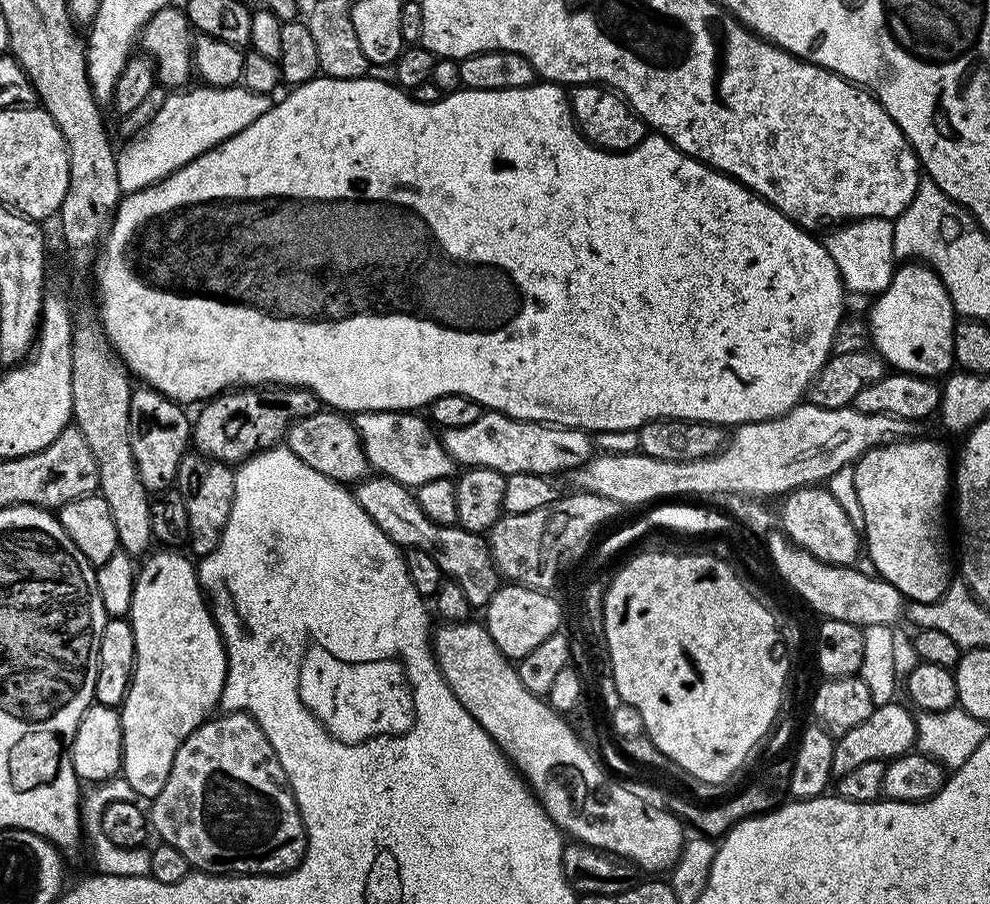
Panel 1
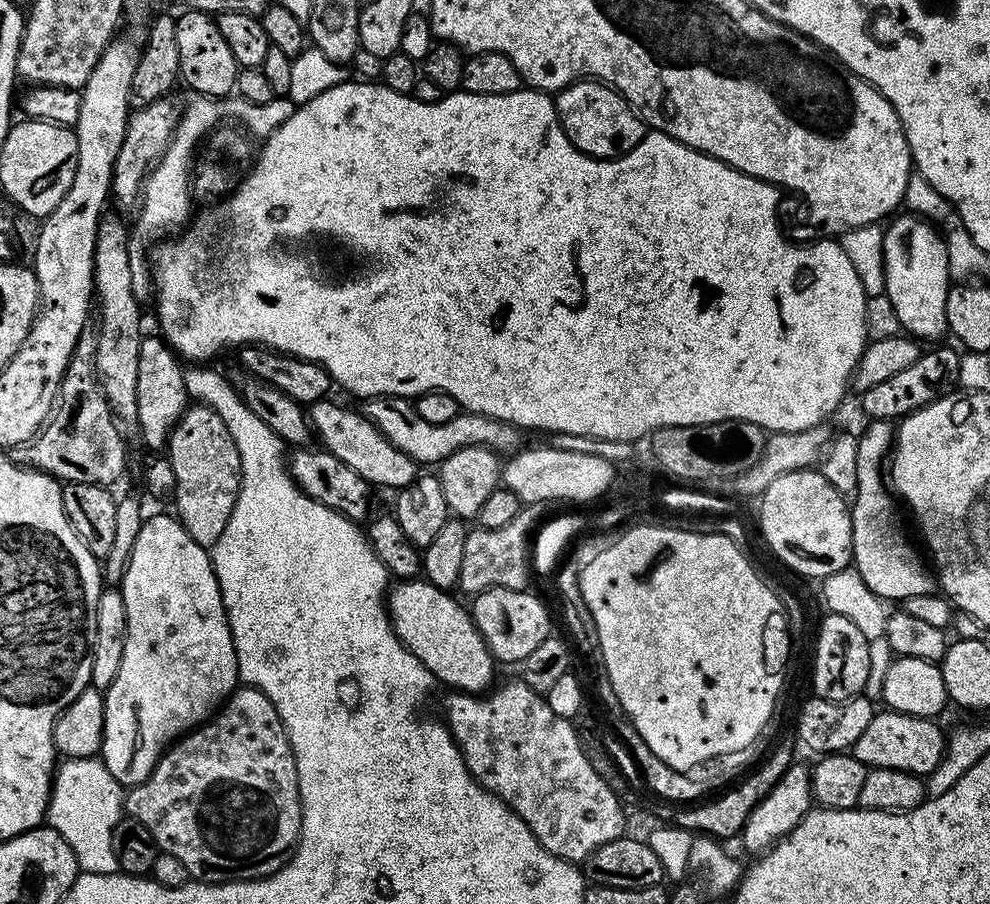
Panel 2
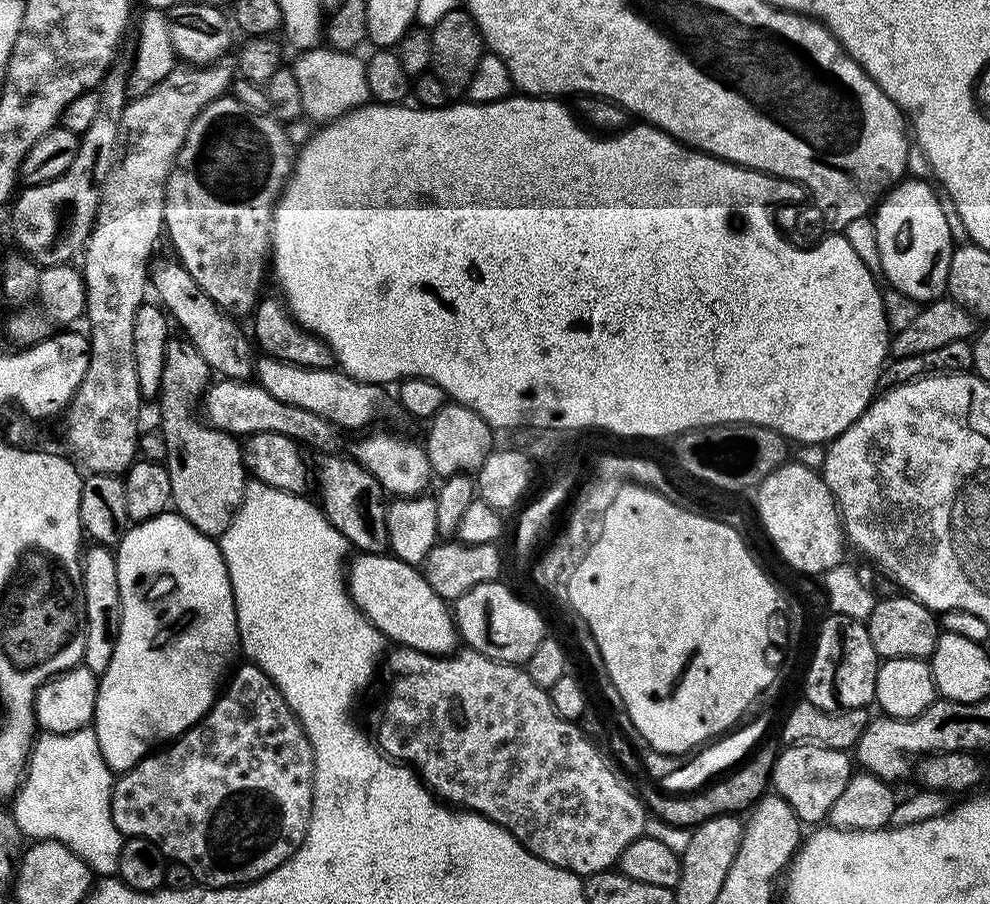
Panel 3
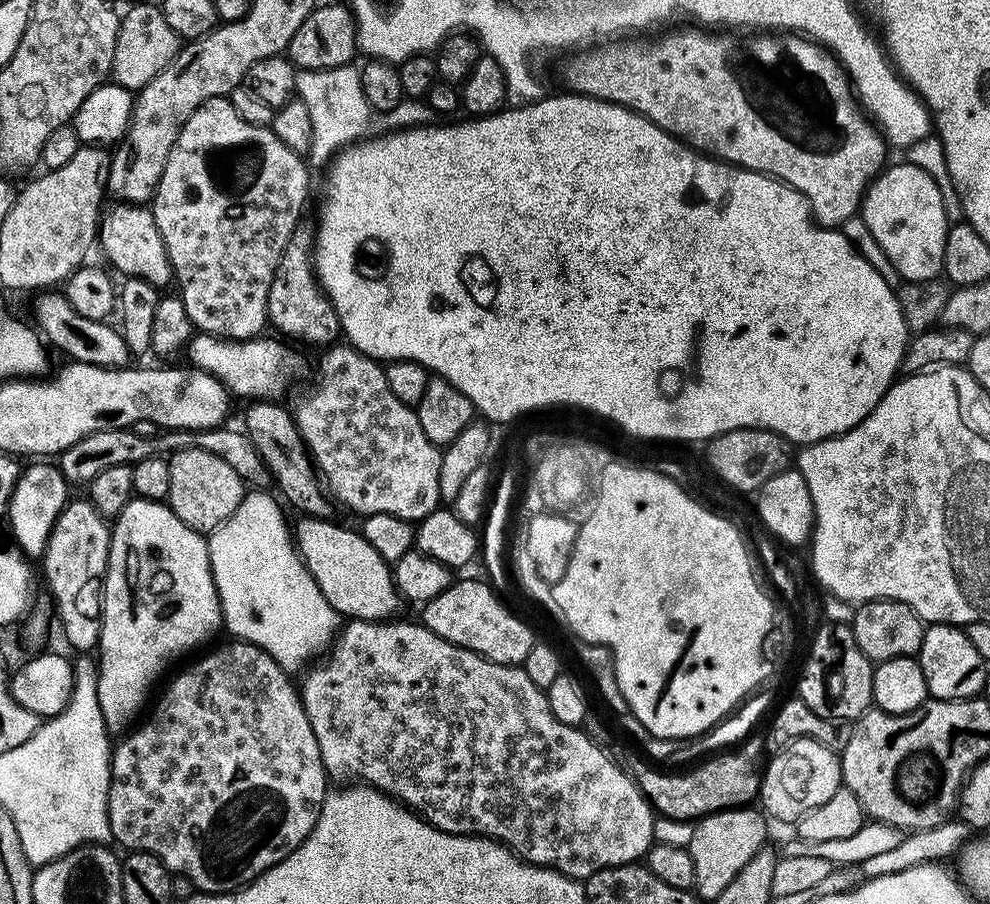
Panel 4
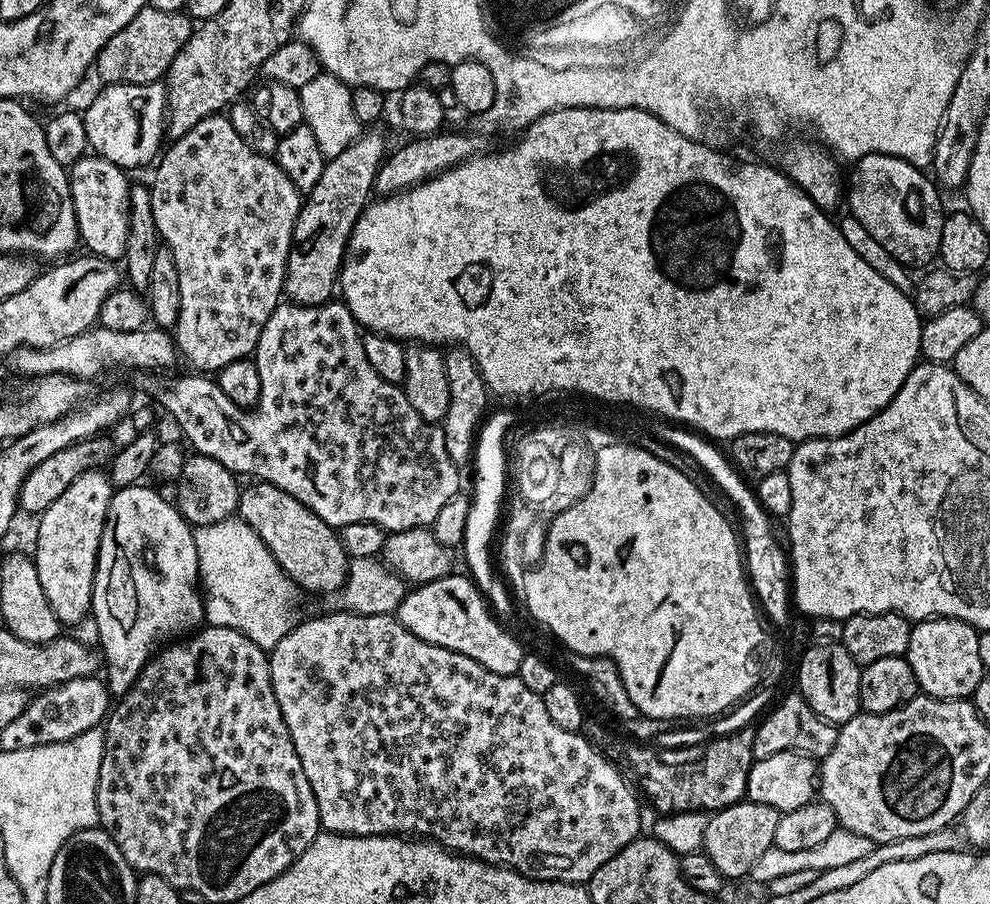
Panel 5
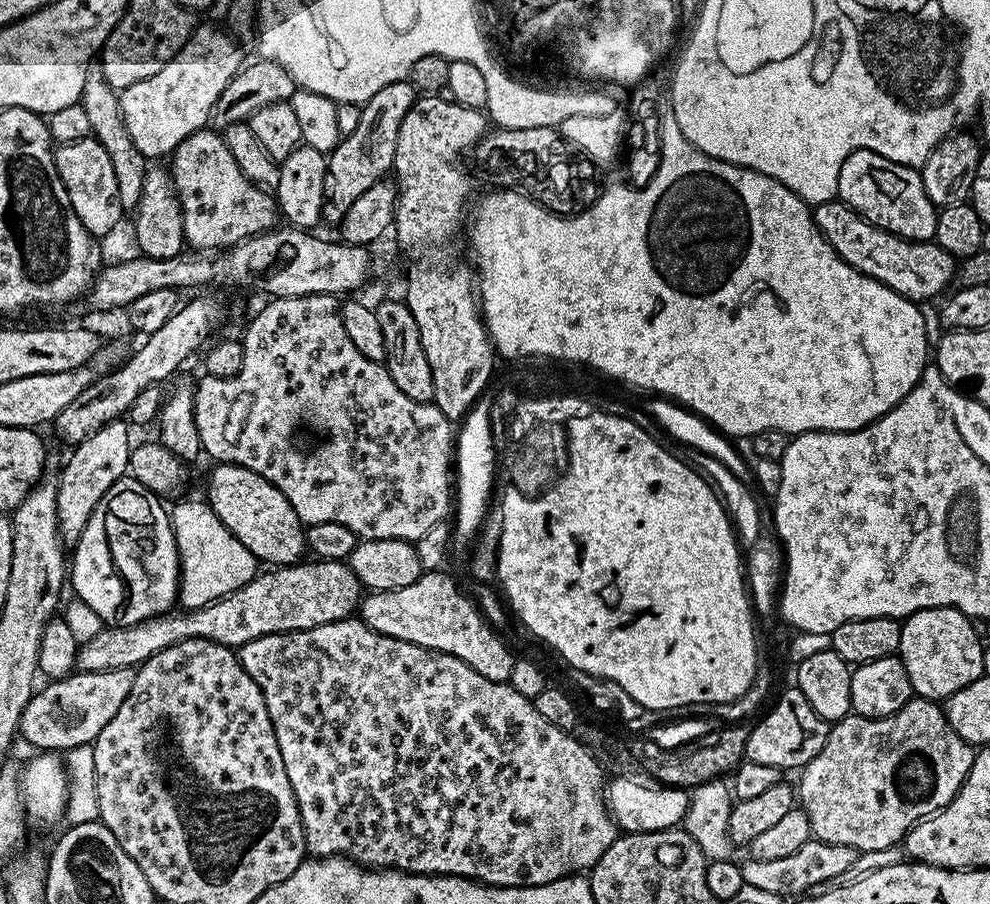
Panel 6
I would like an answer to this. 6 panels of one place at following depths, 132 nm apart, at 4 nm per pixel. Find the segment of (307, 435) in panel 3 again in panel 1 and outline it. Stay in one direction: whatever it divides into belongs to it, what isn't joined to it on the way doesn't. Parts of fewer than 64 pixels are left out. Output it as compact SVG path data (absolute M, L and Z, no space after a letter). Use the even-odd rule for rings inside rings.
M415 411L407 412L357 412L354 416L356 433L364 447L369 465L379 475L397 480L415 490L426 482L453 475L452 455L444 449L443 439L427 419Z

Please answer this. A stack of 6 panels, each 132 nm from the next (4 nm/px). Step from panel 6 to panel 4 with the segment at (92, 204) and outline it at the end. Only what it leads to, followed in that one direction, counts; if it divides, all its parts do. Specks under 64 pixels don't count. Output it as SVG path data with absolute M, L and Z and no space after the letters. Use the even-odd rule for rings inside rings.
M116 202L113 205L113 208L105 207L100 217L98 248L104 251L105 258L121 272L121 277L137 276L153 284L157 290L167 289L164 287L173 279L172 263L166 254L162 234L158 234L151 207L127 202Z

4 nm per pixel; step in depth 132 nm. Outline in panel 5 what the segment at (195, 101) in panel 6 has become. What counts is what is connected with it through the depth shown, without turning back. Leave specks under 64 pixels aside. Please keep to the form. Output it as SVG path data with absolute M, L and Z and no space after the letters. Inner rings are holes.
M160 82L109 84L99 90L101 92L89 102L88 109L82 112L89 149L125 170L151 165L161 155L166 140L168 97L165 85Z

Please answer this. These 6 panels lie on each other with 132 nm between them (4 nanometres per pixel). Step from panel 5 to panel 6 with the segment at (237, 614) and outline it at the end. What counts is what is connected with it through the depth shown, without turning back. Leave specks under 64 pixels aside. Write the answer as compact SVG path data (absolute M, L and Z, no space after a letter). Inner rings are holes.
M181 499L170 508L172 533L180 555L180 591L178 600L185 609L204 608L234 590L246 586L258 574L258 561L203 499ZM257 567L257 568L256 568ZM184 603L184 604L183 604Z

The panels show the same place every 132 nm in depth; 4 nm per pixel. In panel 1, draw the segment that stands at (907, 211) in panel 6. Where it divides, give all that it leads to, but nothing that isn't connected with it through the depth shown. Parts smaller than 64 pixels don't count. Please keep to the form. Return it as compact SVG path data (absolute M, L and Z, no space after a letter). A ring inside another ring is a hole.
M923 262L901 263L892 275L890 286L886 286L886 290L875 297L871 304L872 309L866 312L870 344L879 352L889 369L925 378L940 378L940 375L943 377L953 371L954 330L958 323L958 313L952 307L952 299L940 275L933 268Z

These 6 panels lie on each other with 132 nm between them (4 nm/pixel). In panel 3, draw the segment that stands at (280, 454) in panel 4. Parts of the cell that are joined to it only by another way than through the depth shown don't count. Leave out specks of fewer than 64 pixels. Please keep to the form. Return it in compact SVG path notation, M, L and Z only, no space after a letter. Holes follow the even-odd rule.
M323 453L314 462L314 476L318 478L321 509L330 523L359 553L383 555L388 549L389 534L386 531L388 513L386 493L376 478L359 461L340 458L337 453Z

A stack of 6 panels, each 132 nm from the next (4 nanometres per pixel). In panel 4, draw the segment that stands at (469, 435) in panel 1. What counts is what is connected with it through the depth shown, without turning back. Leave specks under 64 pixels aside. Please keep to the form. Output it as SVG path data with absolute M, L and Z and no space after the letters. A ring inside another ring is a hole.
M203 334L193 335L192 341L188 343L186 356L189 356L191 367L208 372L214 378L218 378L228 387L228 391L233 397L250 396L253 401L275 401L288 388L288 378L299 370L299 364L290 359L285 345L279 339L264 340L257 338L254 340L223 340L217 336L206 336Z

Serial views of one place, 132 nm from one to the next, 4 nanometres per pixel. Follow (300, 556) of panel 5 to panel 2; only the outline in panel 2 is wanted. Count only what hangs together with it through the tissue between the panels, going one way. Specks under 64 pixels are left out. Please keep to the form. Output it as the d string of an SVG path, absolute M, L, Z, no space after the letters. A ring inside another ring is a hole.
M423 578L397 583L386 597L388 617L392 619L396 637L410 650L410 654L414 654L414 658L418 658L418 662L422 662L422 666L426 666L426 670L430 670L433 681L440 683L441 680L442 683L449 684L447 686L449 689L457 692L487 693L494 684L492 681L494 657L484 645L482 634L472 620L471 611L465 605L463 608L452 595L451 591L429 584Z

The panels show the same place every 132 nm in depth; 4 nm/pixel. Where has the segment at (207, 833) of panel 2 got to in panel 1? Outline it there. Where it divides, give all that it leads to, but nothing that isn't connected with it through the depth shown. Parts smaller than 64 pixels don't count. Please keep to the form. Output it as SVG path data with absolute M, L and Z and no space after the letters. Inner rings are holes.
M229 712L209 718L188 735L186 742L182 742L182 746L178 746L178 754L174 754L174 766L170 766L170 778L166 778L166 786L162 786L162 794L158 794L150 802L150 828L155 835L156 832L160 835L159 839L163 843L174 846L174 850L178 850L193 869L213 874L279 876L297 868L308 848L308 835L304 832L304 823L300 817L300 808L296 804L296 795L288 786L288 775L284 773L278 762L278 754L274 746L270 746L270 738L262 734L262 726L258 726L258 722L254 722L254 718L247 712Z

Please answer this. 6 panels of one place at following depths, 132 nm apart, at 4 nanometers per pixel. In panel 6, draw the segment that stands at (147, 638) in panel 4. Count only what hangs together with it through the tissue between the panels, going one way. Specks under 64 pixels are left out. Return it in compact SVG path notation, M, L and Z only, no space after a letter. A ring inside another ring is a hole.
M125 478L114 482L114 486L110 486L110 490L106 490L106 494L102 494L102 498L98 502L98 506L94 506L94 514L90 514L90 520L86 522L86 530L82 530L82 534L78 538L78 542L74 545L73 556L70 556L70 588L80 595L80 600L97 616L98 619L104 620L105 625L114 628L129 628L135 624L140 624L144 620L149 620L155 616L162 616L173 611L174 605L178 600L180 591L180 555L176 549L176 539L172 533L172 521L170 519L169 509L162 503L162 500L155 496L146 486L142 486L141 482L131 478Z

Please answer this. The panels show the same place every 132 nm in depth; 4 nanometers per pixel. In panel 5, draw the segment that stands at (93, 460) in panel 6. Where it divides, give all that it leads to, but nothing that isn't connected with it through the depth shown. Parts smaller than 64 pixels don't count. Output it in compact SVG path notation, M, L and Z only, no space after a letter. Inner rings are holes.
M107 471L87 472L74 478L65 492L47 510L39 513L34 551L38 582L42 582L42 594L46 594L46 602L50 602L50 610L54 610L61 625L83 624L89 619L98 550L113 491Z

